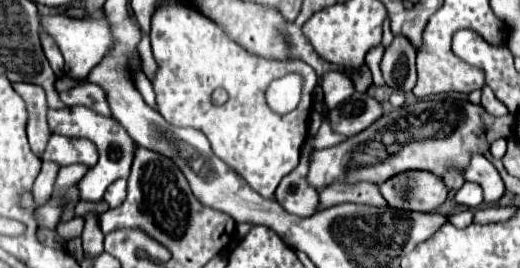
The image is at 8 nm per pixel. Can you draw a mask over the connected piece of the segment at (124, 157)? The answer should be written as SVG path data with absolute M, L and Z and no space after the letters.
M72 106L72 108L62 108L62 110L50 110L48 112L48 124L54 134L63 134L68 138L88 138L96 150L98 150L98 164L86 172L86 176L78 182L80 190L80 200L86 202L100 202L106 188L116 180L116 178L128 178L130 166L134 160L136 144L132 142L130 134L116 122L114 118L106 118L96 114L92 108L86 106Z

